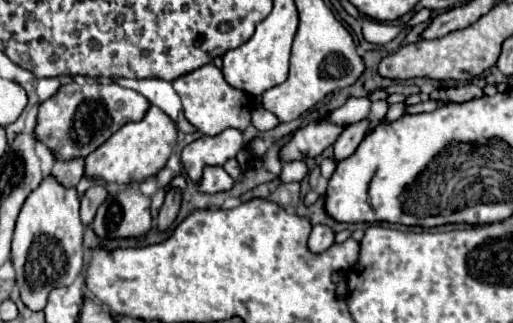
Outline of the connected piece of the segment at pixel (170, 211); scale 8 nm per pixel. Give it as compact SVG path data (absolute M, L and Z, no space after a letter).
M168 191L166 193L166 201L164 201L160 215L158 215L158 231L166 231L174 223L178 209L180 209L180 199L182 199L180 191Z

